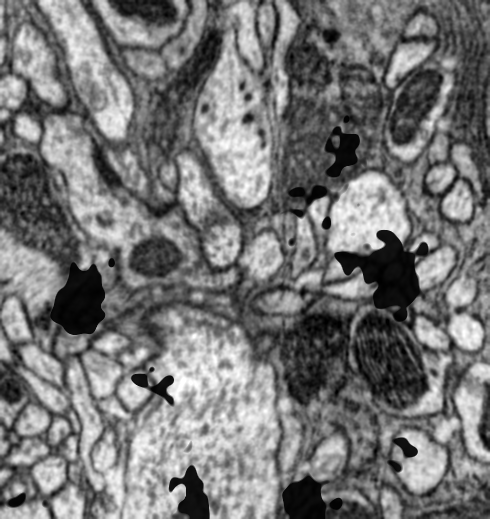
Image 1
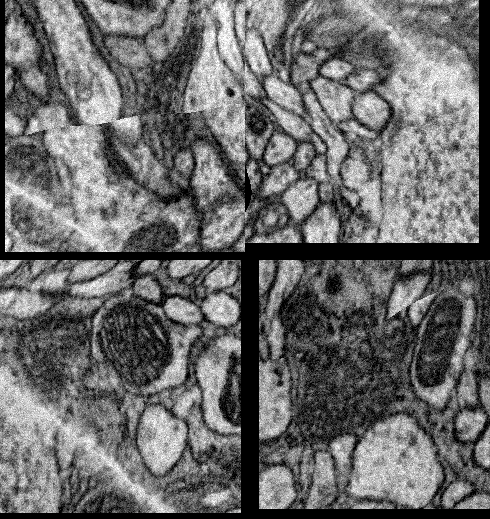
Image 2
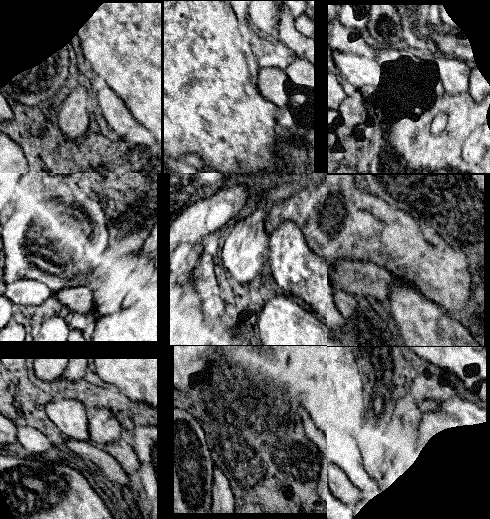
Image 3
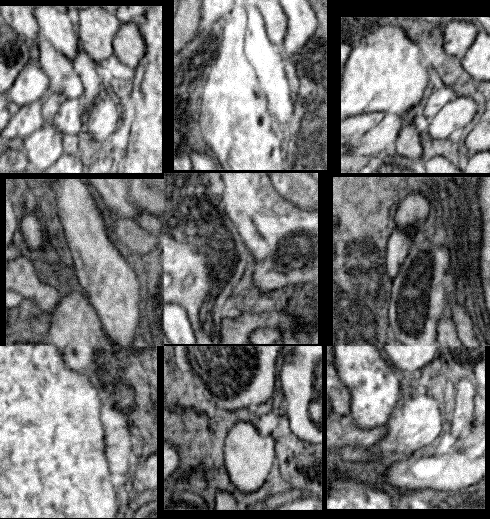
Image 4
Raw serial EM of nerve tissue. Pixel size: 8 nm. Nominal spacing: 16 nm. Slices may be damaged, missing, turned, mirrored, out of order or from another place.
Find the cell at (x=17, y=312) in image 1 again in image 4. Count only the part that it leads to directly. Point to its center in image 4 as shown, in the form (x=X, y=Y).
(x=175, y=322)

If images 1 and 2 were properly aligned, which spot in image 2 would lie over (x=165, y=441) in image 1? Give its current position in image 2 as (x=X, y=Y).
(x=419, y=157)

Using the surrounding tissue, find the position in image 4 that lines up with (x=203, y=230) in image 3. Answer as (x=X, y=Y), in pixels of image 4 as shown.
(x=448, y=461)

